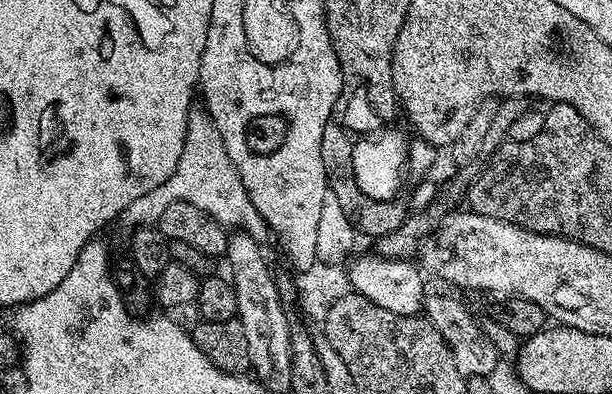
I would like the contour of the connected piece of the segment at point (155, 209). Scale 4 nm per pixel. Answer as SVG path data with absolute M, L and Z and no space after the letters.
M202 106L191 107L184 150L180 150L180 162L176 162L176 170L168 178L168 182L160 182L156 190L140 194L140 198L136 198L132 206L122 211L121 223L130 224L129 226L157 225L160 214L164 214L164 210L168 210L172 202L192 202L192 206L204 210L223 228L247 232L253 240L266 242L266 239L271 239L270 228L264 222L260 210L252 206L252 198L248 198L248 190L244 190L244 182L232 158L228 158L228 150L224 150L224 138L220 138L216 122L212 122Z

